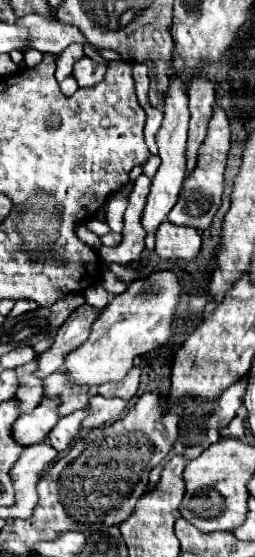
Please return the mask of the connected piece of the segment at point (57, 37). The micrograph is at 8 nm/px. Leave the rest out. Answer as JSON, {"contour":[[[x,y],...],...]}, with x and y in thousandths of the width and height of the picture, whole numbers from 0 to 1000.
{"contour":[[[86,29],[78,36],[63,36],[63,47],[110,50],[118,65],[110,65],[110,83],[118,86],[149,86],[149,93],[165,97],[235,97],[267,79],[306,75],[306,79],[337,79],[337,68],[322,65],[322,57],[282,47],[282,43],[251,43],[212,36],[165,36],[165,29]]]}

